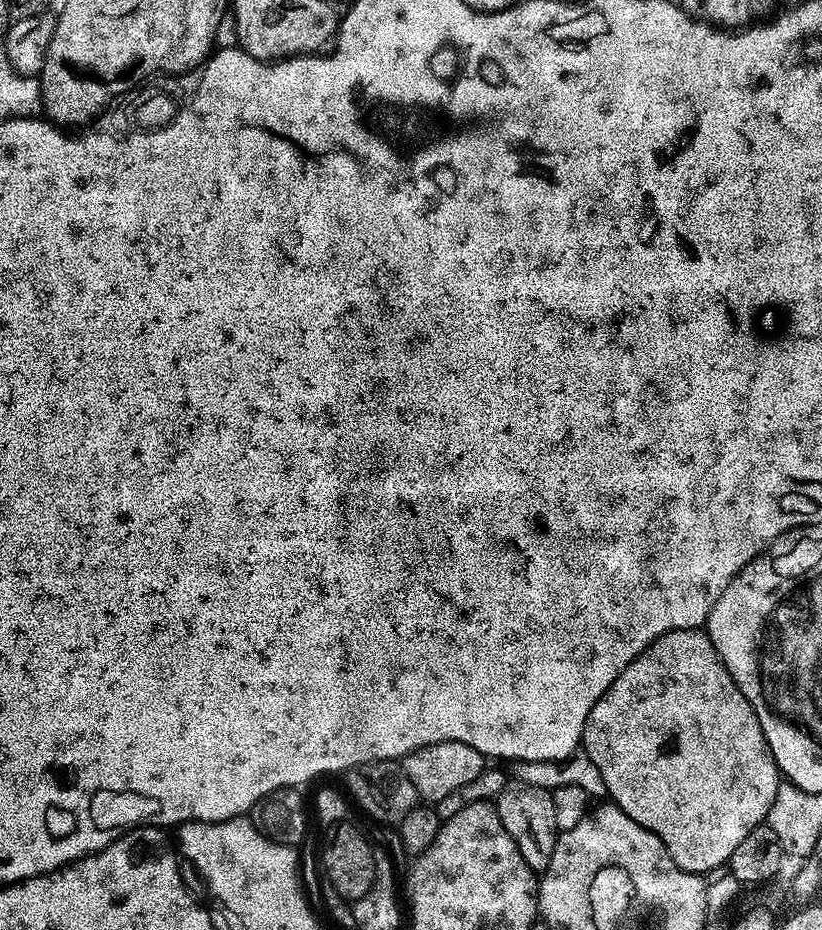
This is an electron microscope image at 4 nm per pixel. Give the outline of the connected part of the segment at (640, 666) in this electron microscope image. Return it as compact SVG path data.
M691 628L668 632L660 637L627 668L623 675L612 684L610 690L590 710L588 721L584 727L584 739L582 741L582 752L598 766L598 774L602 774L602 782L606 782L606 790L611 803L622 809L638 826L650 830L666 846L670 858L682 870L697 874L709 874L715 868L723 869L728 859L738 850L738 846L745 840L746 834L754 830L768 819L768 811L774 802L774 794L782 783L779 768L777 768L770 746L762 734L762 726L758 722L758 714L754 714L754 706L738 690L734 678L726 670L726 666L718 658L714 646L710 642L707 631Z

